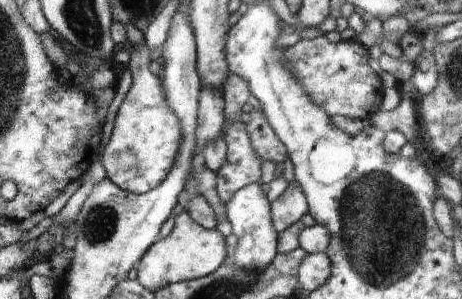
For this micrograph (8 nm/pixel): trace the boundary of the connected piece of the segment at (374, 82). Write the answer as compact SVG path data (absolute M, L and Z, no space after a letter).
M321 34L314 39L302 39L284 50L296 68L296 77L305 92L330 116L340 114L347 118L370 118L382 104L384 93L381 77L369 66L368 48L357 40L344 38L333 43Z

